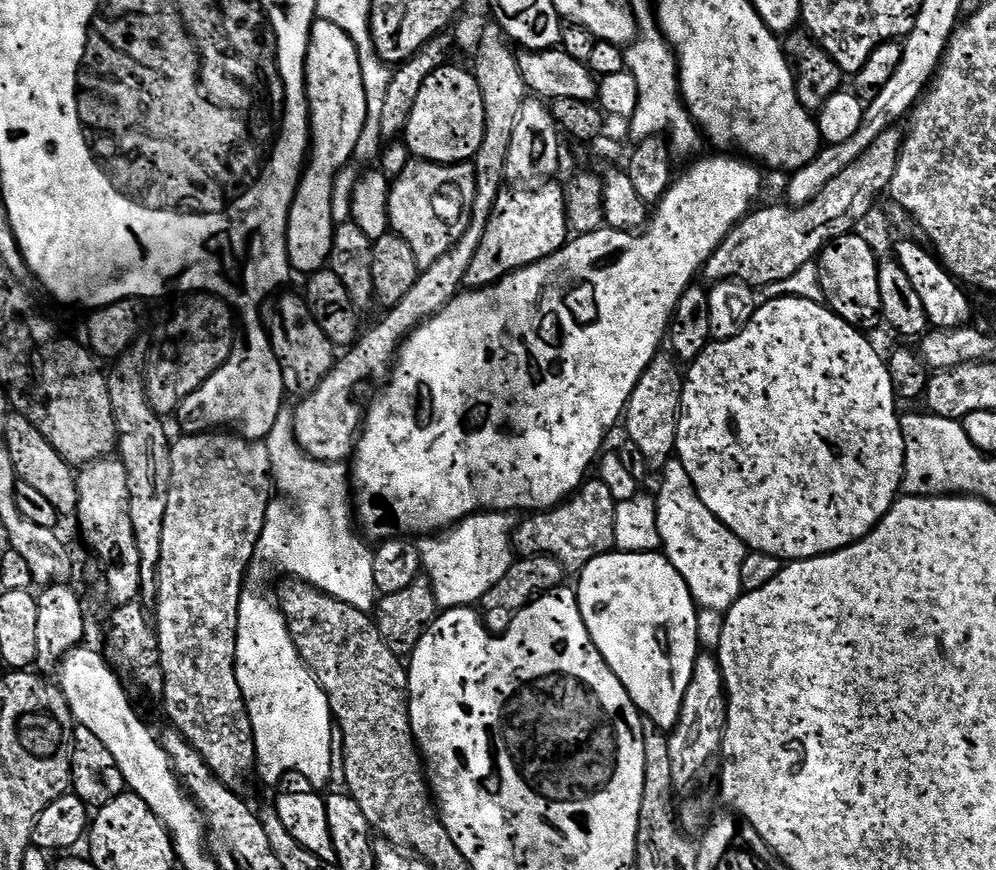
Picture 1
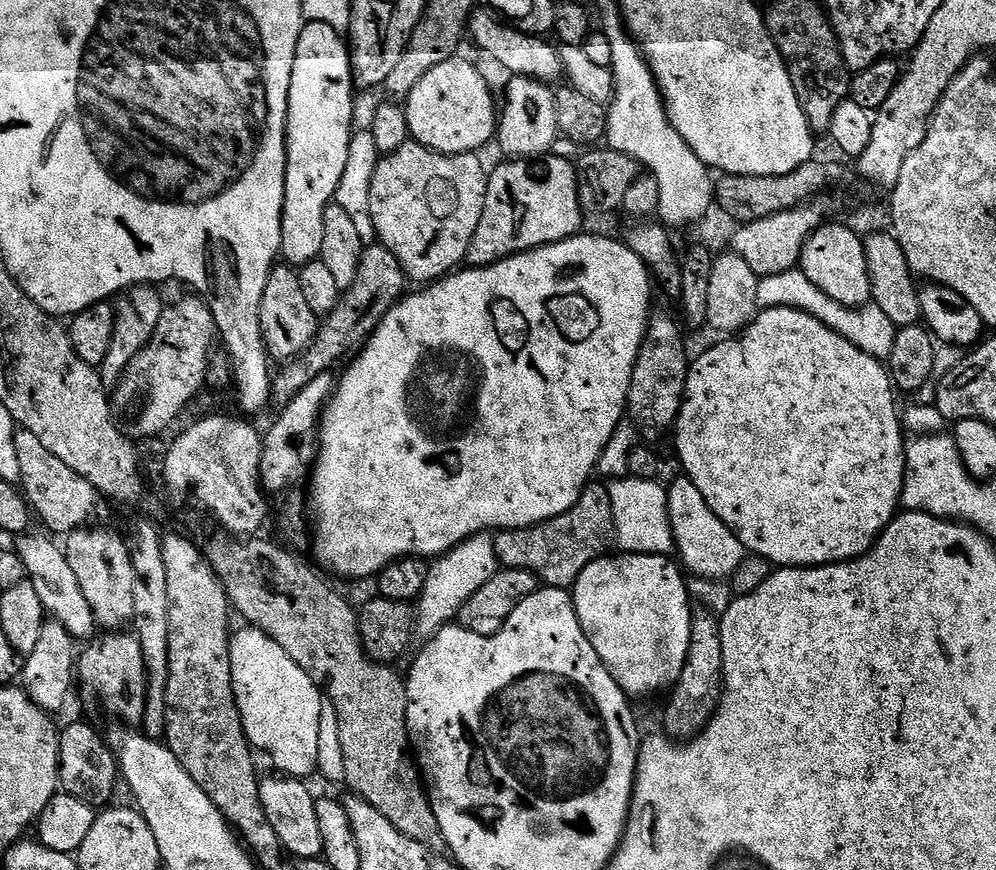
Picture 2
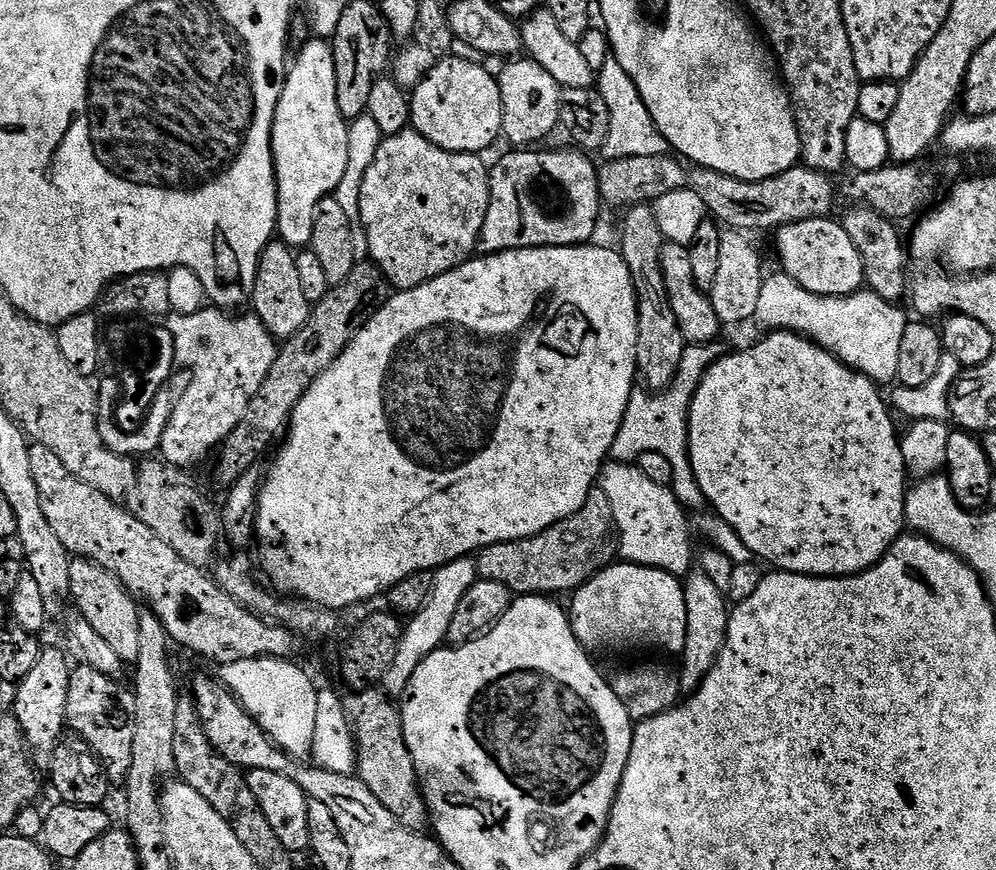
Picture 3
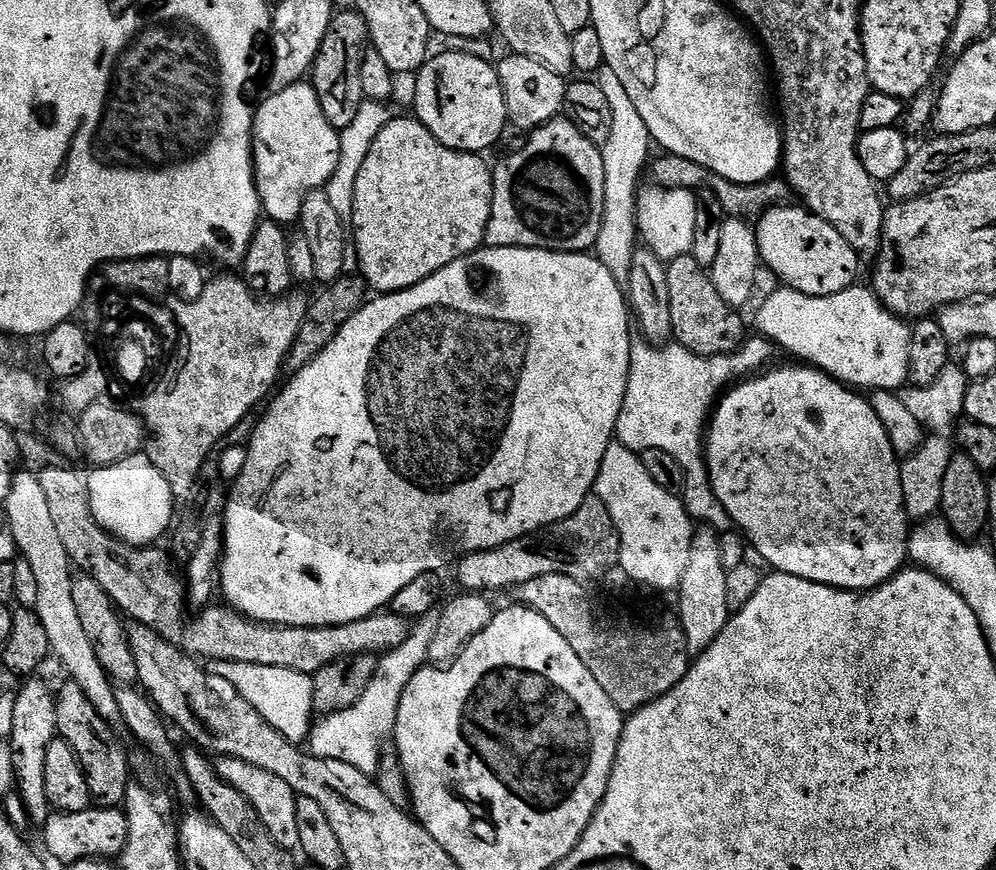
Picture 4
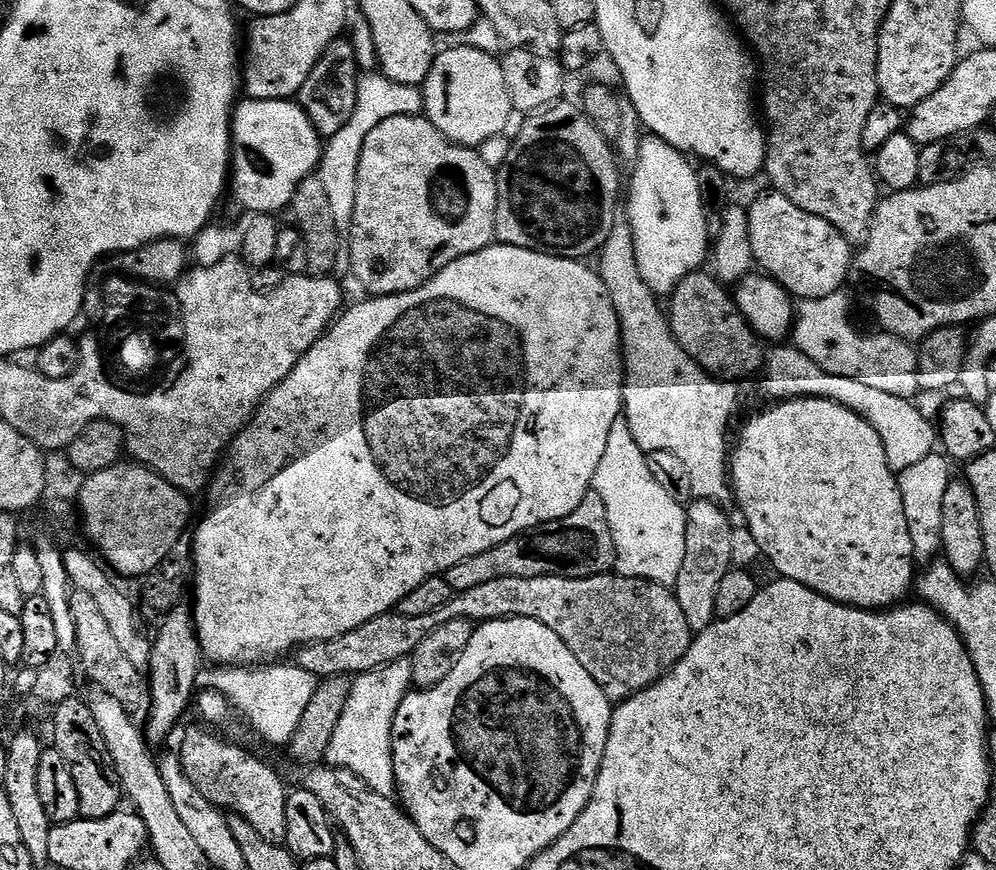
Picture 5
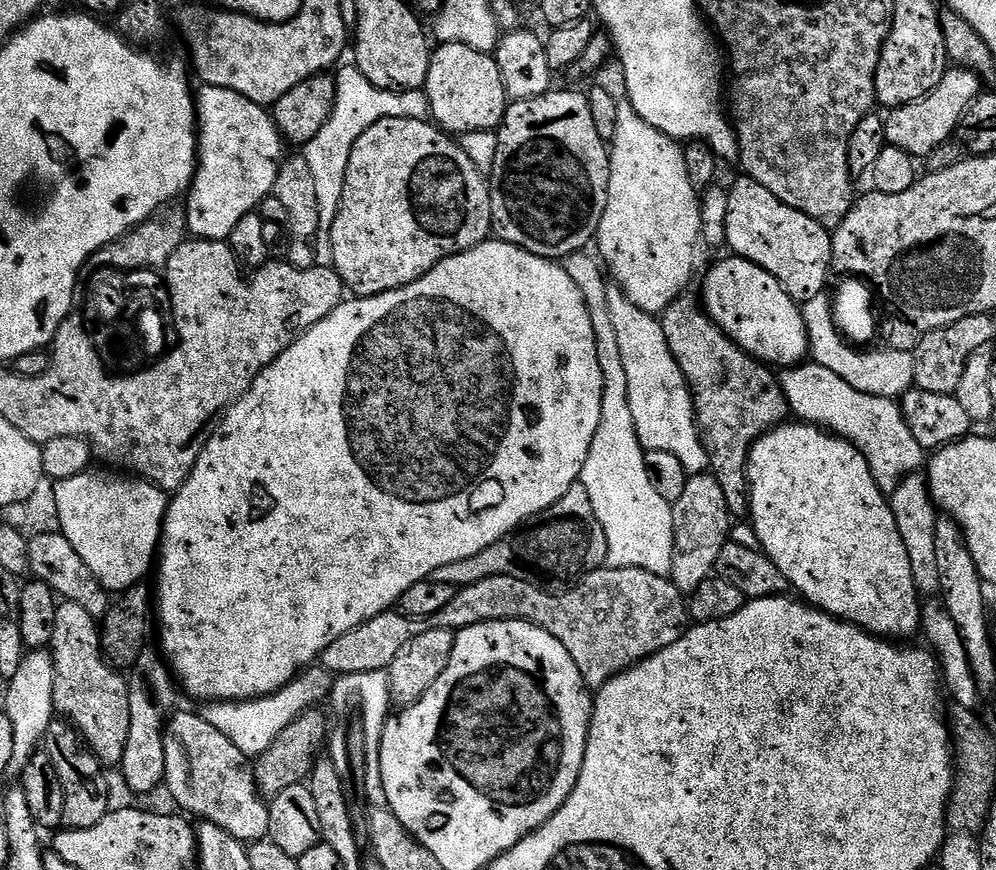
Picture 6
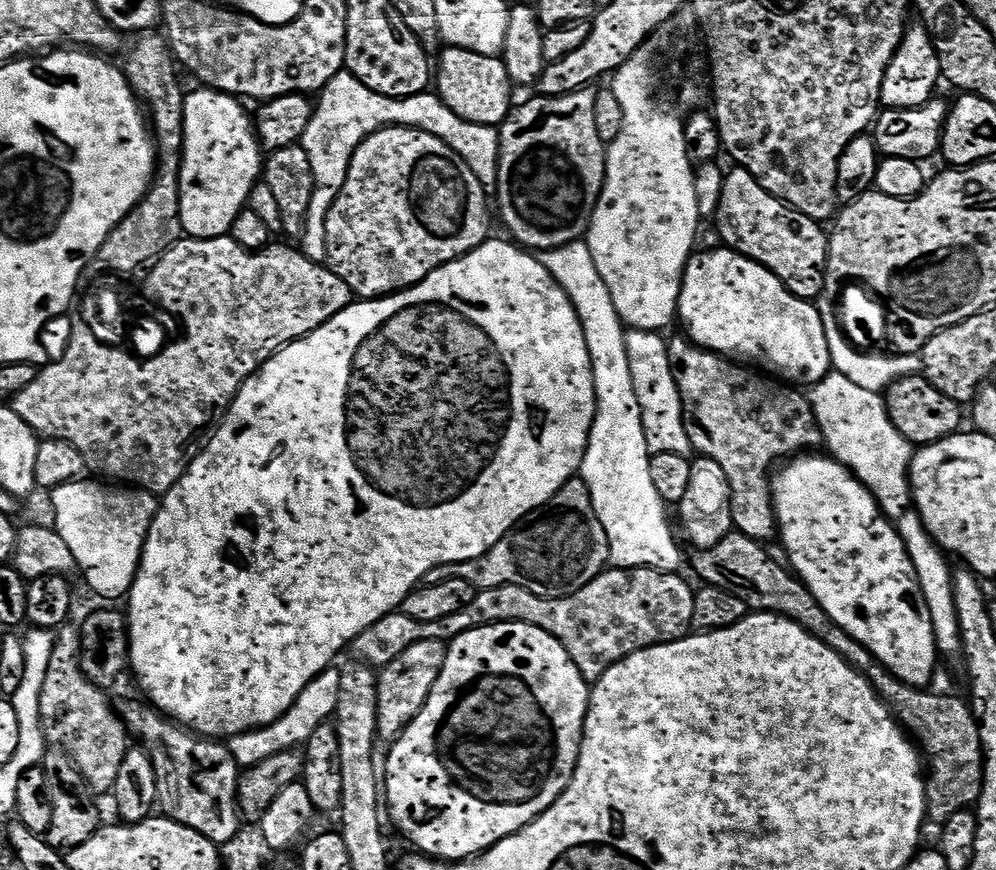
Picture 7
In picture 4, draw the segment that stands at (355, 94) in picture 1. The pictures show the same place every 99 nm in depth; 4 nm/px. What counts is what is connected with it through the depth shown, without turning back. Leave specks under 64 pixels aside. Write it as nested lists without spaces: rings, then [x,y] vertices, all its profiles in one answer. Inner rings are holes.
[[[301,82],[291,84],[286,90],[281,92],[272,92],[261,102],[260,108],[255,109],[252,118],[252,165],[256,171],[256,189],[260,195],[260,206],[263,215],[269,220],[278,222],[285,226],[295,225],[302,214],[302,202],[306,202],[306,198],[312,192],[319,192],[328,183],[328,179],[334,174],[334,170],[338,166],[338,158],[340,157],[340,132],[334,126],[330,126],[330,122],[326,122],[326,114],[322,114],[322,102],[318,102],[318,94],[313,90],[311,83]]]

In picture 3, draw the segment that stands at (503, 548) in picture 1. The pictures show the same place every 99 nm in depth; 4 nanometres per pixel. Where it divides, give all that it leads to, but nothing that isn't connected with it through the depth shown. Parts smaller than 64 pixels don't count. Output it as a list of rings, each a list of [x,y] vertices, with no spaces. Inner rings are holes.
[[[467,556],[435,569],[430,598],[426,602],[426,606],[422,606],[422,610],[418,610],[415,616],[403,625],[398,654],[394,654],[394,662],[390,666],[390,670],[386,670],[382,681],[385,693],[404,693],[406,686],[410,686],[410,678],[414,678],[414,670],[418,670],[421,662],[447,641],[450,618],[454,618],[454,610],[458,610],[458,602],[462,602],[466,590],[470,590],[470,586],[474,586],[476,579],[478,579],[476,561]]]

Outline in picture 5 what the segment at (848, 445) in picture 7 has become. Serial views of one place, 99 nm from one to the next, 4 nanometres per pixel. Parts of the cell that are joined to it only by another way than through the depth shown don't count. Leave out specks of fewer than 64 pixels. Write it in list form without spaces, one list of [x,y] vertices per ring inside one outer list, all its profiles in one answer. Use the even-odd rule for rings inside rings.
[[[776,346],[772,353],[765,355],[762,360],[762,377],[764,388],[773,397],[773,401],[797,400],[803,396],[820,396],[823,400],[833,400],[849,408],[866,420],[882,438],[882,446],[886,446],[886,462],[890,462],[892,471],[899,474],[910,470],[910,466],[922,462],[938,448],[938,428],[915,408],[911,399],[886,394],[881,390],[865,386],[854,378],[839,377],[827,373],[815,361],[799,351],[795,346]]]

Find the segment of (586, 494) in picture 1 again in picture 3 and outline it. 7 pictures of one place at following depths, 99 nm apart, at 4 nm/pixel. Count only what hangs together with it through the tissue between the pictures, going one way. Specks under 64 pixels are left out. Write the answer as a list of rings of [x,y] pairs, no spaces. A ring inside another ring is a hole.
[[[597,486],[574,514],[530,538],[498,542],[475,553],[476,575],[482,580],[502,582],[514,594],[571,593],[594,574],[617,559],[620,538],[616,535],[610,498]]]

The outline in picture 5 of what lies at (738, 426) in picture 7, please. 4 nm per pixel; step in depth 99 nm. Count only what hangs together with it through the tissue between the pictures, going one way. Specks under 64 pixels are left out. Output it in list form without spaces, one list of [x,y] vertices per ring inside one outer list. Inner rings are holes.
[[[704,270],[686,274],[667,300],[666,323],[672,330],[672,337],[701,370],[733,382],[761,371],[761,341],[741,314],[733,293],[715,276]]]

